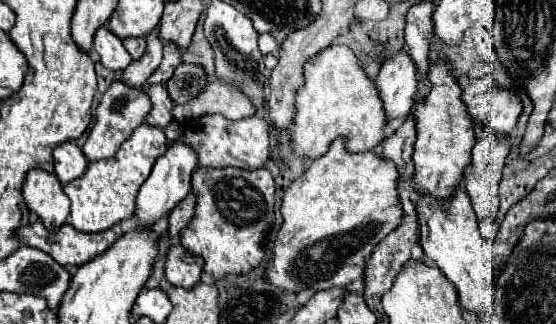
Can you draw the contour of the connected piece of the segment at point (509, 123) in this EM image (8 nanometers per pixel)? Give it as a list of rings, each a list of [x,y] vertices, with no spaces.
[[[488,76],[470,80],[464,88],[462,100],[474,122],[482,126],[486,124],[486,128],[492,128],[504,136],[510,136],[522,112],[522,104],[516,94],[500,88]]]

